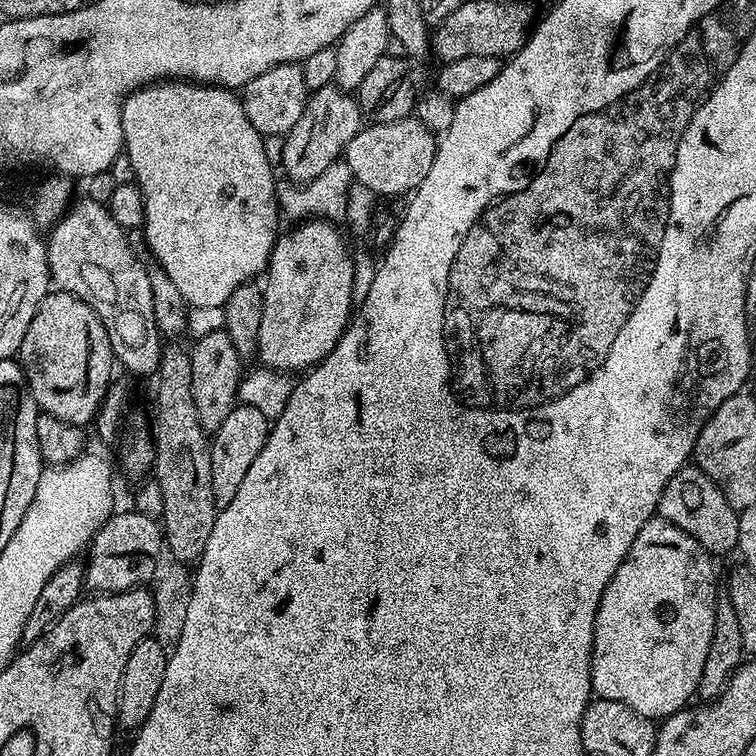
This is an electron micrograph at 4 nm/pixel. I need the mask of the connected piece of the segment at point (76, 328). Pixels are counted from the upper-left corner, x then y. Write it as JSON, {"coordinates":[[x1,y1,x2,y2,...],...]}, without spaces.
{"coordinates":[[59,290,49,291,38,306,30,322,30,330,26,330,26,338,22,338,18,363,24,369,37,409,81,426,91,425,95,421,96,411,114,380,114,357,108,331,102,326,91,304]]}

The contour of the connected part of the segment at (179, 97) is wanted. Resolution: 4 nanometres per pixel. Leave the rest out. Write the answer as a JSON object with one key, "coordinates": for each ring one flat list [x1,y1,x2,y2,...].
{"coordinates":[[175,78,163,82,145,84,134,92,125,95,120,105,120,122,124,135,123,151,128,154,135,176,134,183,139,186,144,196,144,226,142,235,148,239,148,248,152,251,151,259,159,264,162,270,178,286,181,298,196,308,223,309,230,294,234,293,243,284,255,281,256,275,263,273,268,266,268,259,272,247,276,244,278,229,281,227,282,213,277,207,276,185,278,176,275,176,274,165,268,160,265,148,265,137,260,135,254,126,250,126,250,118,246,118,244,101,233,89,215,84,201,84,199,82,185,82]]}

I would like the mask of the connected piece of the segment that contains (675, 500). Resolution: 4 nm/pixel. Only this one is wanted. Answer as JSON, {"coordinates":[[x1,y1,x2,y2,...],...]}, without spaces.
{"coordinates":[[685,466,678,470,678,474,674,474,674,478,670,478,670,482,666,482,658,516,659,519,678,526,678,530,693,536,705,552,713,557,724,556,738,545,740,518,737,509,732,508,726,498,722,498,722,490,718,490,715,482,701,468]]}

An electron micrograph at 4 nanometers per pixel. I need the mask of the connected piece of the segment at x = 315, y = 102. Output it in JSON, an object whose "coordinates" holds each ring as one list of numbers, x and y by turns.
{"coordinates":[[334,84,315,89,308,97,302,117,284,137,281,169,297,184,310,183,343,155,344,148,354,138,354,134,360,132,363,124,364,115,359,101,353,95]]}

